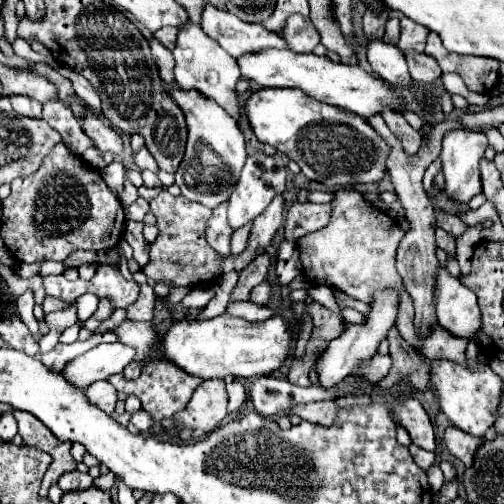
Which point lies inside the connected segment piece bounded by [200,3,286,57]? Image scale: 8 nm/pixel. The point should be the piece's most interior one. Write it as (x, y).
(236, 37)

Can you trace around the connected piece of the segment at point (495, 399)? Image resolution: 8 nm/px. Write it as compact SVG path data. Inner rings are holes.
M476 343L468 345L468 363L460 365L448 359L432 359L430 361L430 385L438 395L438 403L442 413L450 419L450 423L474 437L484 437L488 427L494 423L496 407L500 403L502 379L490 369L488 363L480 363L480 347Z

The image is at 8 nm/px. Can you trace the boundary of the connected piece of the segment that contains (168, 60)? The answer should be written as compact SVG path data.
M156 39L150 41L150 47L152 47L152 57L160 69L160 77L162 81L166 83L166 89L174 83L174 77L172 77L172 69L174 69L174 57L172 57L172 51L166 49L162 43L158 43Z

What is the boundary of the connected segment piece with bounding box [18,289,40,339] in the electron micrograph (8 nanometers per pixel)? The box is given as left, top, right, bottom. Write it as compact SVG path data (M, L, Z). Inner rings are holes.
M28 289L24 291L20 297L18 297L18 311L20 311L20 319L28 325L28 329L32 331L32 335L36 339L40 339L40 331L38 331L38 321L32 313L32 307L34 307L34 291Z

